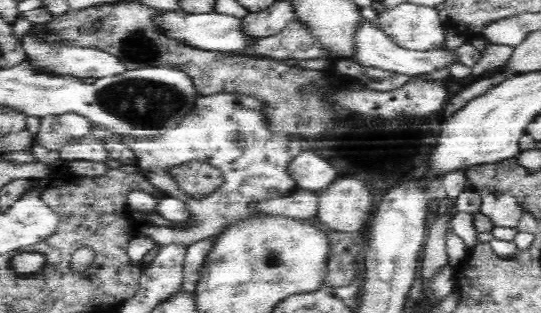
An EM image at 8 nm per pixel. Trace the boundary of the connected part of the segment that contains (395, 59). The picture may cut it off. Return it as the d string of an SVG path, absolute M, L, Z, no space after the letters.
M365 21L363 28L359 32L359 56L361 65L374 67L386 71L392 71L409 77L419 77L436 70L461 64L459 62L459 52L455 48L447 49L445 46L427 50L413 50L399 46L391 37L388 37L377 24Z

